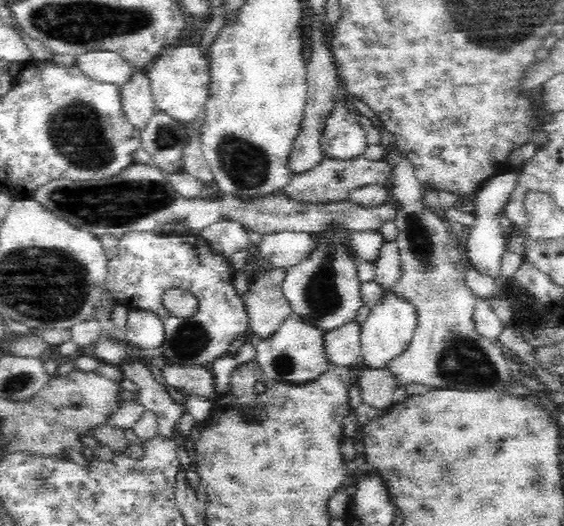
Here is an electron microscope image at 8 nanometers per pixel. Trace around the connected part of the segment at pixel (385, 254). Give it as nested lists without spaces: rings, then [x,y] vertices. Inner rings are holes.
[[[396,241],[385,242],[375,263],[375,281],[385,291],[391,291],[400,281],[403,273],[398,243]]]

